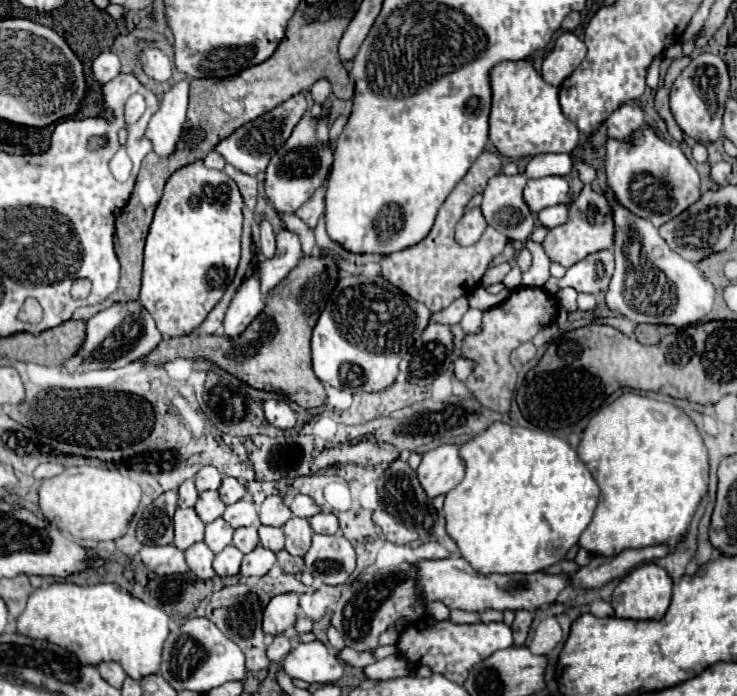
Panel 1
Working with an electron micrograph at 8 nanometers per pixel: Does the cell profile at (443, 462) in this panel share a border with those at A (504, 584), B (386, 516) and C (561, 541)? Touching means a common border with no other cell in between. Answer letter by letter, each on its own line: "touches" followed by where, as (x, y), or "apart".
A: apart
B: touches (422, 486)
C: touches (464, 474)

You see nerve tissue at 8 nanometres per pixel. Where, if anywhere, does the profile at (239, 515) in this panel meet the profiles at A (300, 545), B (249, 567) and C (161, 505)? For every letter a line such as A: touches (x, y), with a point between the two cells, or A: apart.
A: apart
B: apart
C: apart

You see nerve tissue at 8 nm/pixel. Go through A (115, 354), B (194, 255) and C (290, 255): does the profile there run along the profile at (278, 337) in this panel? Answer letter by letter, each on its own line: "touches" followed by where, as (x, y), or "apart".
A: touches (154, 348)
B: touches (177, 335)
C: touches (285, 277)

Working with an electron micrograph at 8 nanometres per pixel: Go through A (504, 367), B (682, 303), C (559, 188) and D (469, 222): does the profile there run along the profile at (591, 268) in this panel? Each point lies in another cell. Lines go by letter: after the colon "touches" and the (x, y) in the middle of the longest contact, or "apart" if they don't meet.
A: touches (548, 292)
B: touches (613, 271)
C: apart
D: apart

